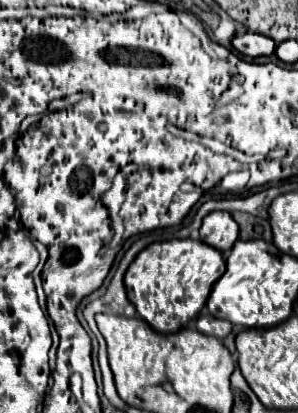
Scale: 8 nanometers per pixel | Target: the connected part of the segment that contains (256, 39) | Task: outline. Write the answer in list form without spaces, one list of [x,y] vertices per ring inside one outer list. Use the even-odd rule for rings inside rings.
[[[243,34],[243,36],[235,36],[233,38],[233,46],[245,54],[245,56],[251,56],[251,58],[257,58],[257,56],[271,56],[275,52],[275,40],[267,38],[267,36],[261,36],[261,34]]]

